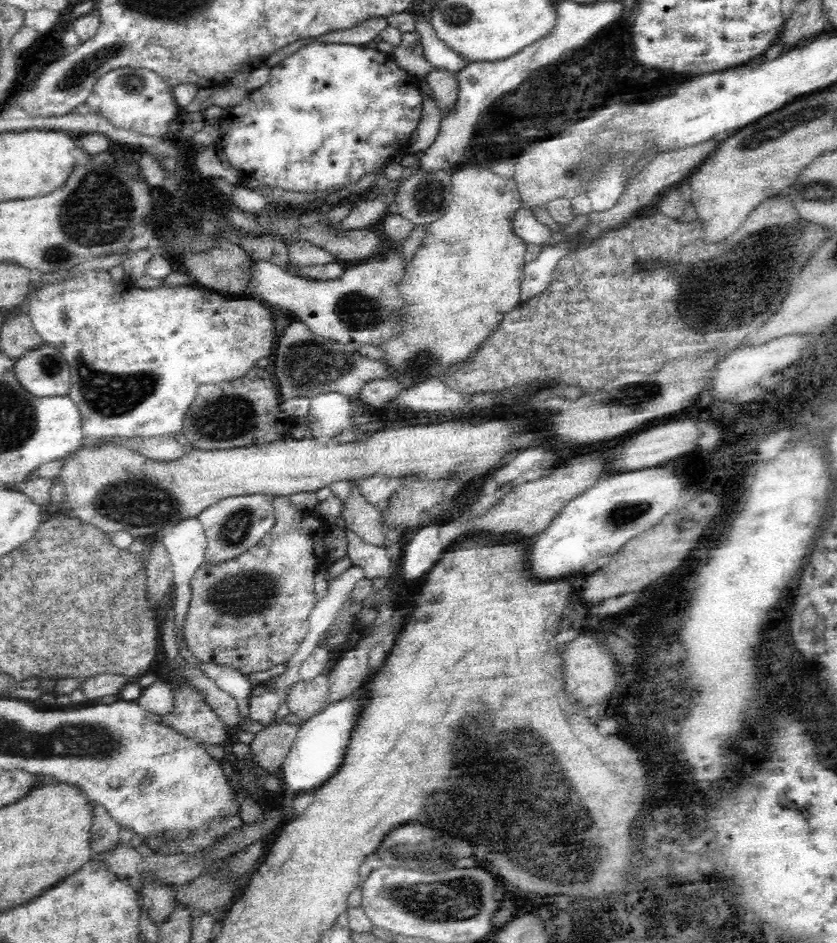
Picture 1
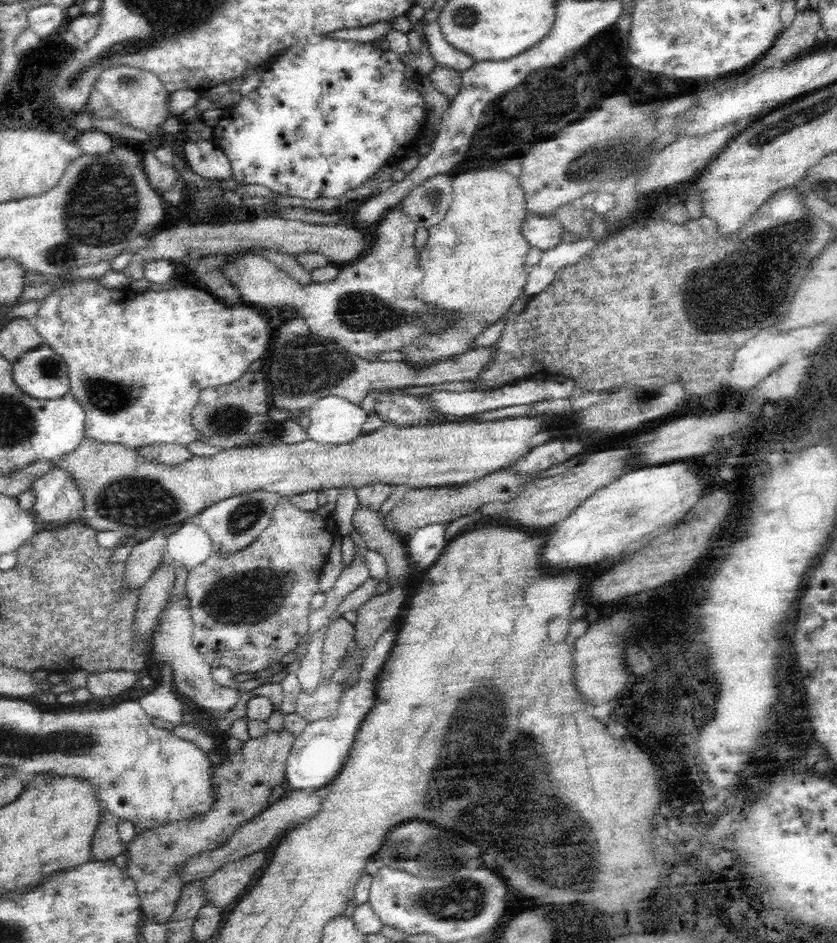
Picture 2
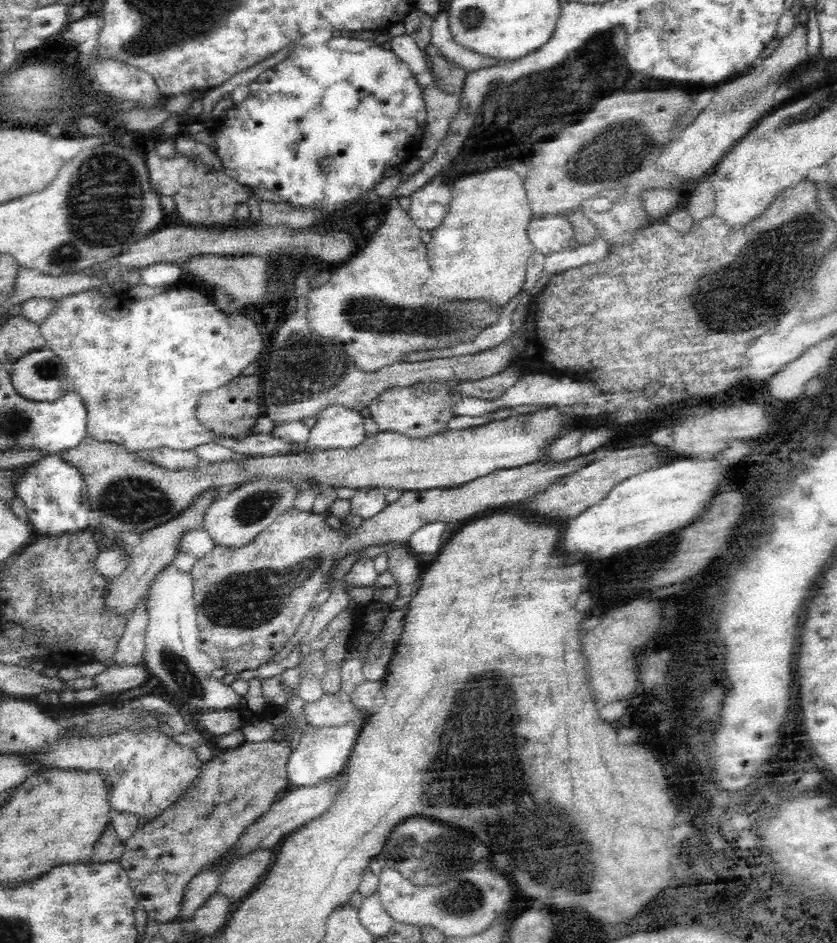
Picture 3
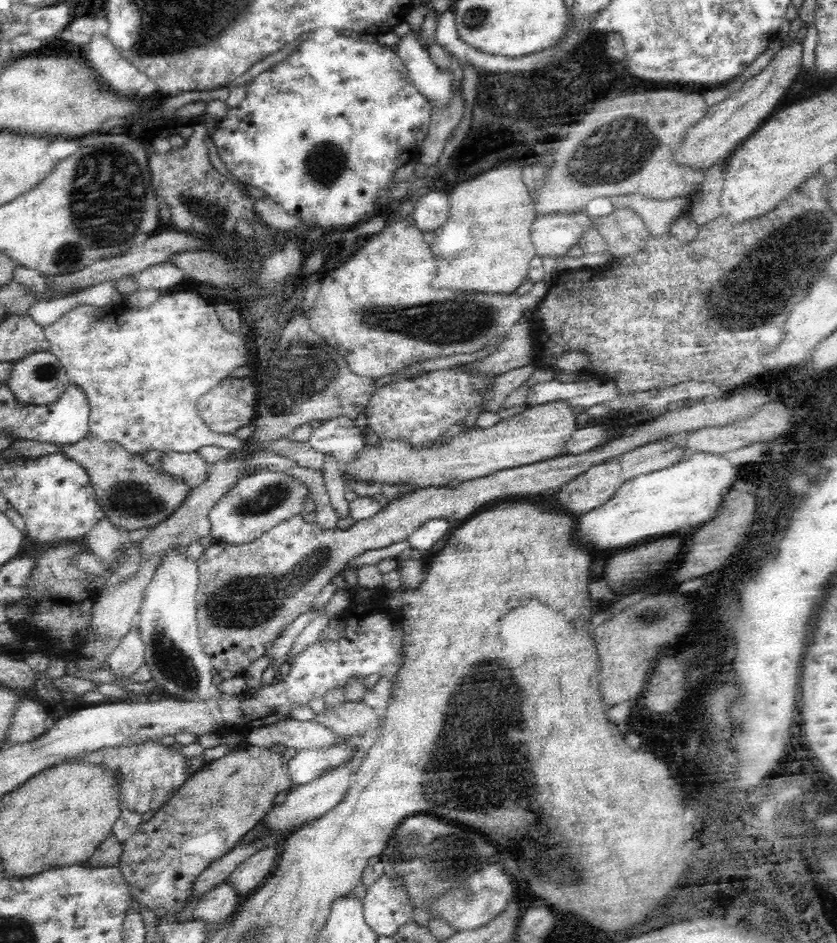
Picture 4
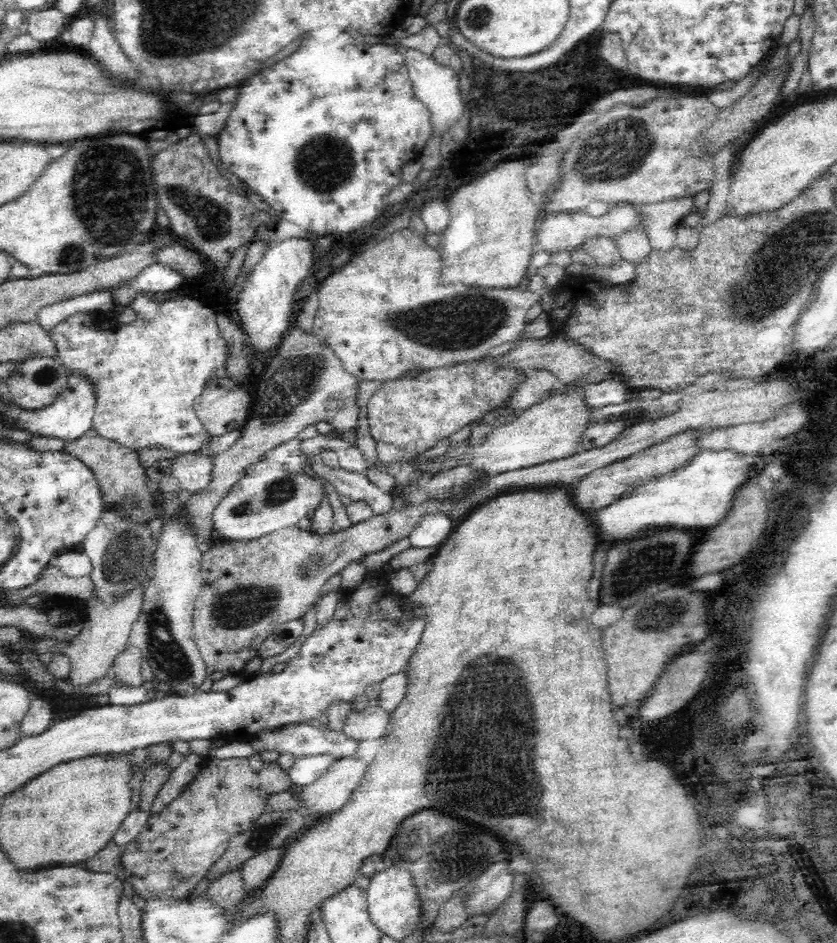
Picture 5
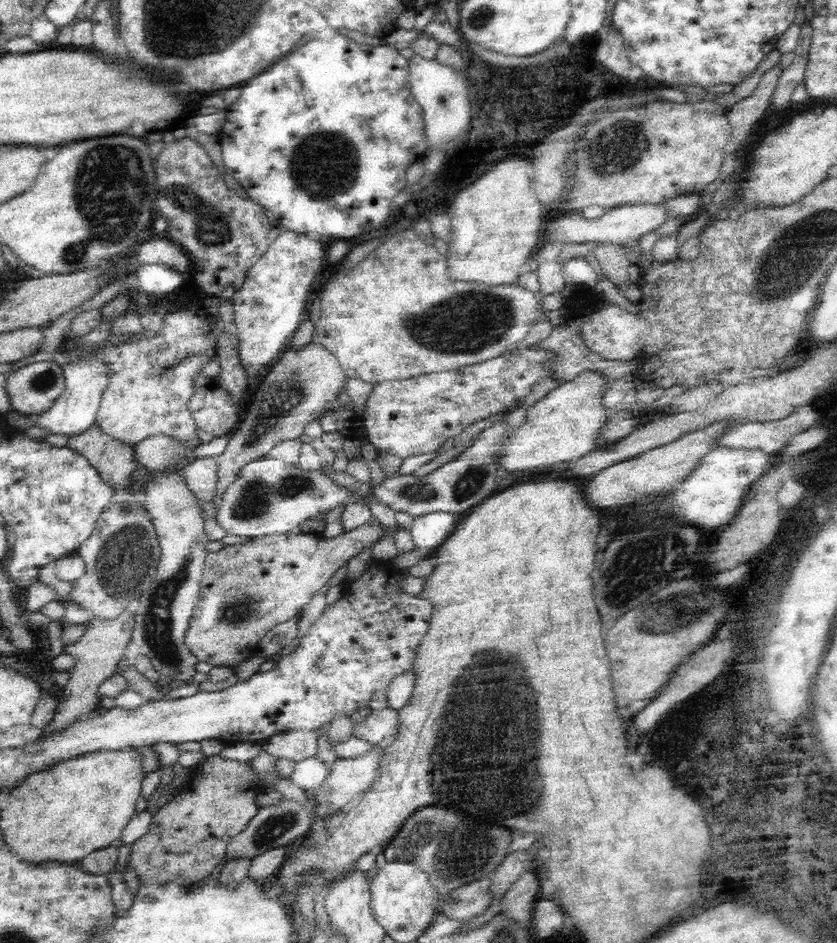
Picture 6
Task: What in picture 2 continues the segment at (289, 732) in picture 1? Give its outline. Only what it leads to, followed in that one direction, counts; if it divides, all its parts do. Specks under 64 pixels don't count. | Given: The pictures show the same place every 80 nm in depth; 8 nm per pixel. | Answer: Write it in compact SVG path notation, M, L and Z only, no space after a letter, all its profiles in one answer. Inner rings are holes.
M286 729L269 731L264 736L250 738L234 753L214 764L210 779L215 799L212 808L199 819L184 819L138 832L125 848L127 854L127 875L135 882L141 909L155 923L164 924L176 911L184 881L178 875L178 868L188 858L210 852L222 846L232 832L246 824L250 818L260 814L270 804L272 788L284 782L287 758L295 738Z

